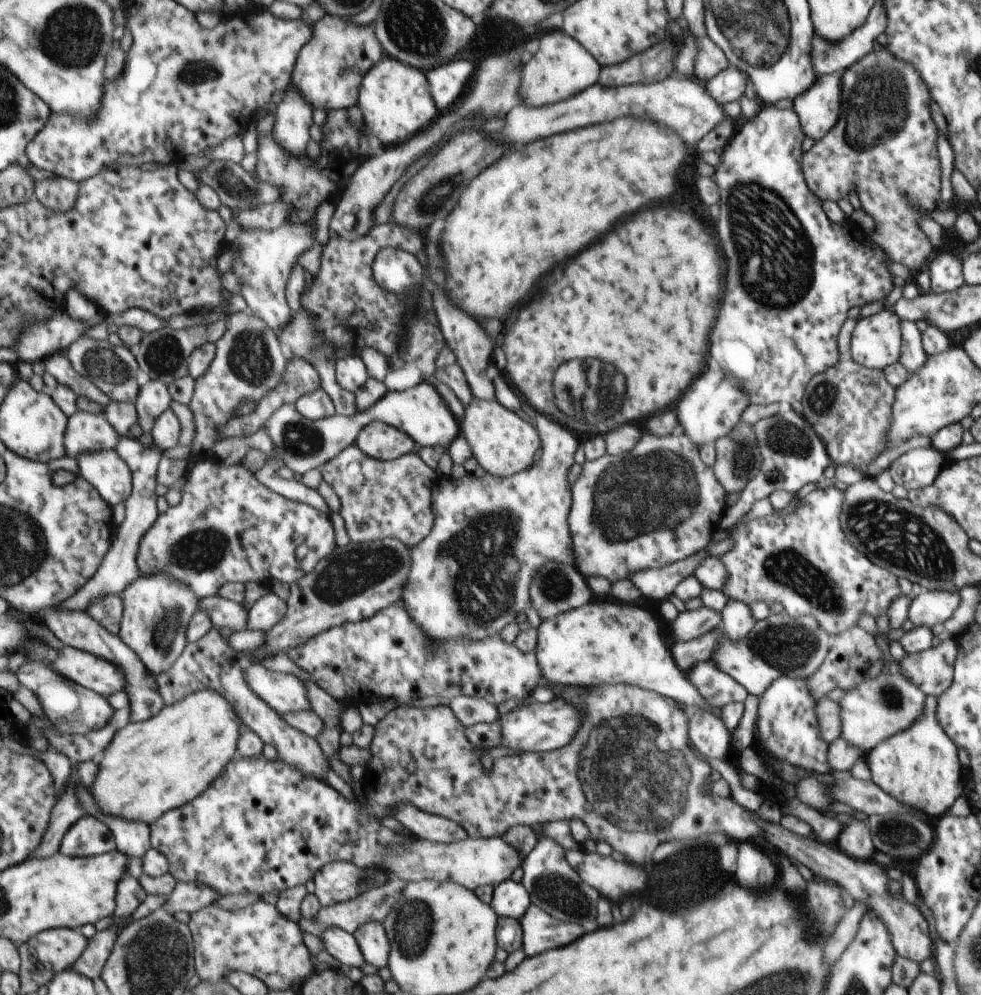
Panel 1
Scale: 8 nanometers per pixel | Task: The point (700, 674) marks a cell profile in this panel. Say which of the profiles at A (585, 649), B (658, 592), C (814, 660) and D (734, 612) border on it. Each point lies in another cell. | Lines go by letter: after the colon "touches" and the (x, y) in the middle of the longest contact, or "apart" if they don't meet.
A: touches (700, 693)
B: apart
C: touches (729, 676)
D: apart

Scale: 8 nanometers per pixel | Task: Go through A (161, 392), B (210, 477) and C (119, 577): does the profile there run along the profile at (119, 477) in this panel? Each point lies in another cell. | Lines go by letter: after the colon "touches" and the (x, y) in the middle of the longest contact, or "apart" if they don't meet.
A: apart
B: apart
C: touches (130, 469)

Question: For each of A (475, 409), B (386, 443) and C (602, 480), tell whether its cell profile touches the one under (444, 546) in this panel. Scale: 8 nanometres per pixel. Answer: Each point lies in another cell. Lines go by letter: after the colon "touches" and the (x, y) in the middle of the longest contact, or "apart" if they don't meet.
A: touches (505, 476)
B: apart
C: touches (570, 534)

